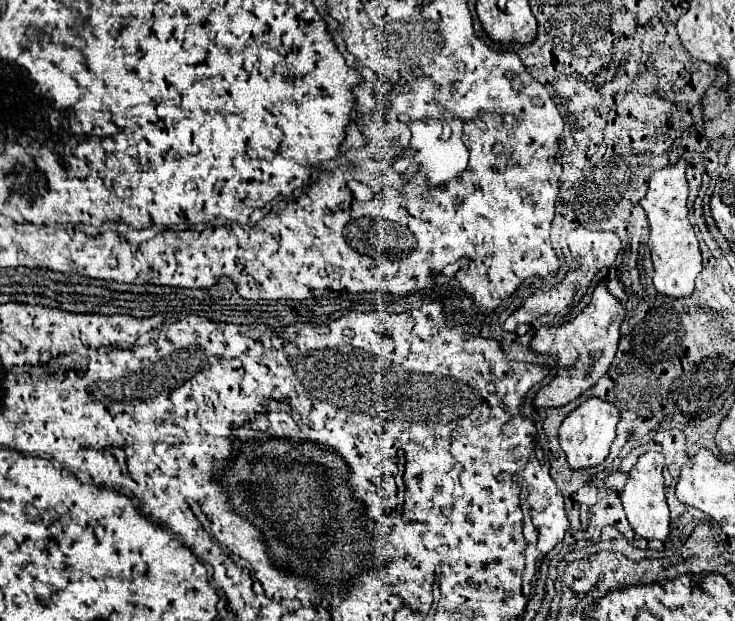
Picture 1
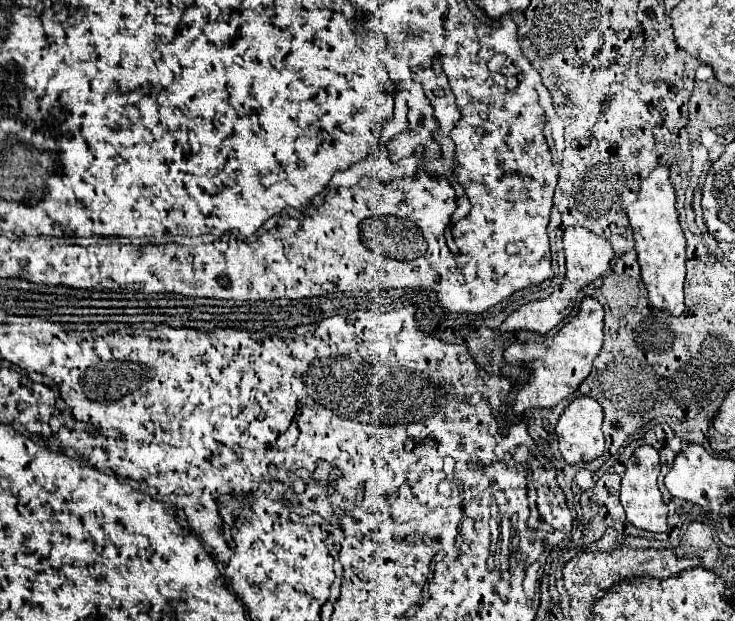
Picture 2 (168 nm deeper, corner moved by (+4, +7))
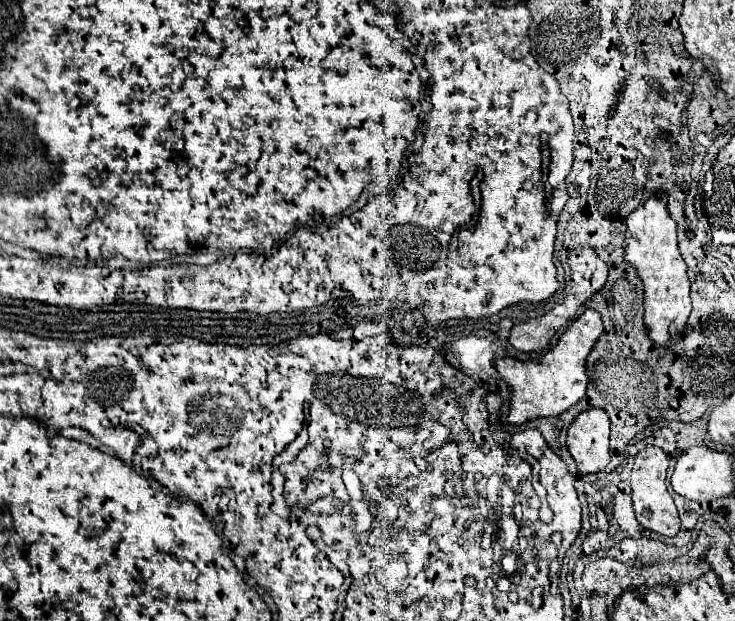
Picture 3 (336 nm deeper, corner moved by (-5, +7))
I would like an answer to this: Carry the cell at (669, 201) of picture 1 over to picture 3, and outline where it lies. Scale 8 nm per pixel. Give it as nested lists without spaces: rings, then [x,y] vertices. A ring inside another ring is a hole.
[[[651,196],[647,202],[639,204],[627,218],[625,232],[625,262],[633,264],[637,276],[643,282],[643,322],[651,340],[659,346],[669,344],[685,328],[685,322],[691,312],[689,296],[689,278],[687,264],[679,254],[677,246],[677,224],[667,212],[667,202],[659,196]],[[669,338],[669,340],[661,340]]]

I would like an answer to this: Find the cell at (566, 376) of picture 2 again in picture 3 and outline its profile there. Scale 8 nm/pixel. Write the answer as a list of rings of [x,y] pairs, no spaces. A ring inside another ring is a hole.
[[[585,310],[579,318],[575,318],[567,330],[561,334],[559,342],[541,356],[541,362],[537,360],[515,360],[515,358],[497,358],[493,360],[493,366],[497,368],[499,376],[505,380],[511,396],[509,396],[509,416],[507,422],[513,426],[525,424],[527,420],[535,420],[535,418],[551,418],[551,416],[559,416],[561,412],[569,410],[577,400],[581,400],[585,396],[585,388],[587,388],[587,376],[585,376],[585,362],[587,362],[587,354],[591,352],[593,344],[597,342],[597,338],[603,334],[603,322],[601,316],[595,310]]]

